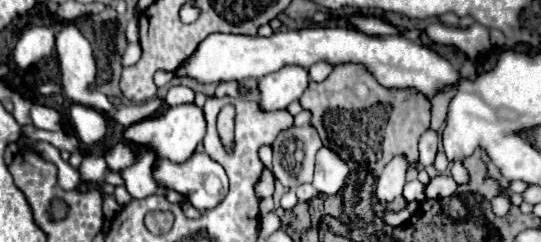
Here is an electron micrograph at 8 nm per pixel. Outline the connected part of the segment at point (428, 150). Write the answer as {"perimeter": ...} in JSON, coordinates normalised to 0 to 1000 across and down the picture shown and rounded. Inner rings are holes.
{"perimeter":[[[791,533],[776,574],[776,674],[780,674],[780,690],[791,690],[802,674],[806,616],[810,616],[810,558],[806,558],[806,541]]]}

